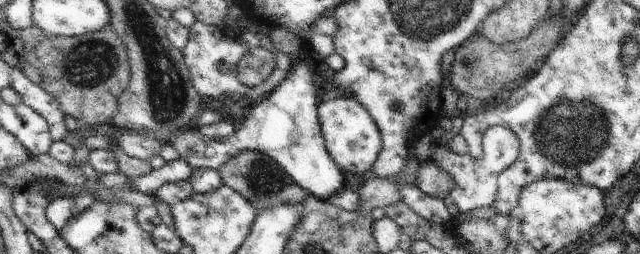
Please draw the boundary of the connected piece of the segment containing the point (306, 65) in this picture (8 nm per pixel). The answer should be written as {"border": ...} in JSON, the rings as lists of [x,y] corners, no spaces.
{"border":[[[294,56],[290,71],[281,84],[257,105],[248,110],[244,123],[232,135],[220,139],[203,136],[198,128],[178,130],[170,141],[193,168],[219,170],[230,159],[243,151],[258,152],[271,157],[308,193],[319,200],[327,200],[344,190],[344,175],[325,146],[317,107],[320,87],[316,59],[300,61]]]}

